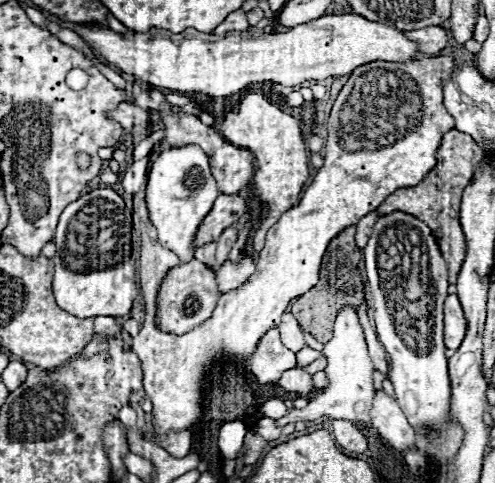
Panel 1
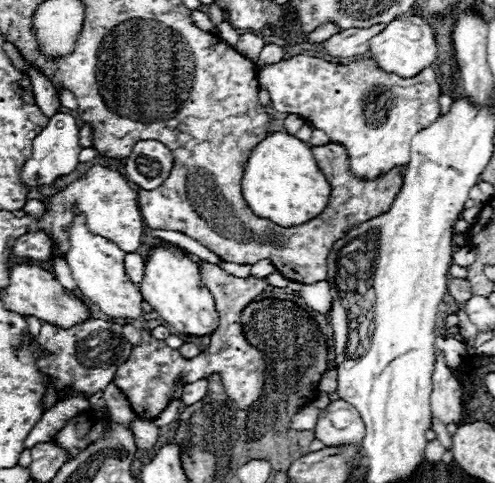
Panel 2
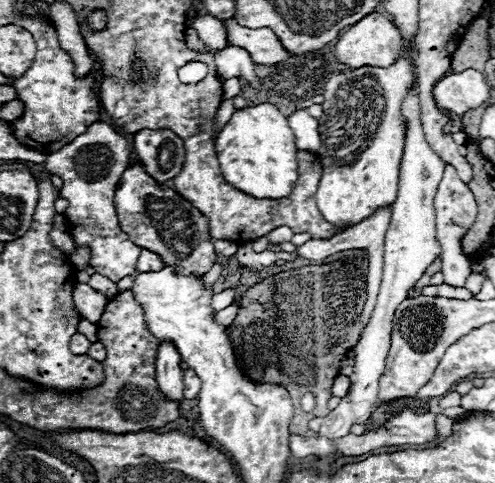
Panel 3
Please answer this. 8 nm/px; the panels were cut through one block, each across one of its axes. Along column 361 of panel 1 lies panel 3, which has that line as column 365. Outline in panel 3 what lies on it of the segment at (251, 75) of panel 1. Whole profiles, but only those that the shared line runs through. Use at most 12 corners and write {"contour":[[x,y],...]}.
{"contour":[[380,12],[364,16],[336,42],[348,68],[392,66],[400,32]]}

